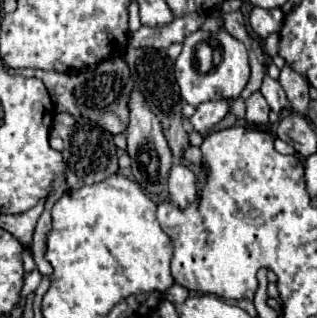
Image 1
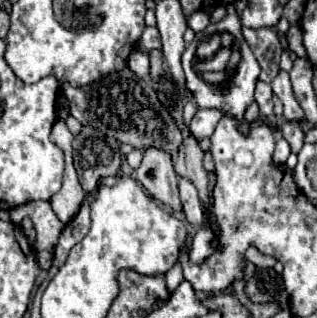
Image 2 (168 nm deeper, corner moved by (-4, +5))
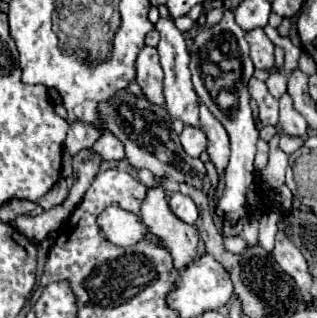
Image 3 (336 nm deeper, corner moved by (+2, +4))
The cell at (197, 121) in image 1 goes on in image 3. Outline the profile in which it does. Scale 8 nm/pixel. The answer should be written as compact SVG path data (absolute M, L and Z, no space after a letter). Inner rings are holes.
M184 126L182 134L180 134L180 144L186 150L188 156L198 158L204 150L206 150L206 134L202 128L192 128L192 126Z

